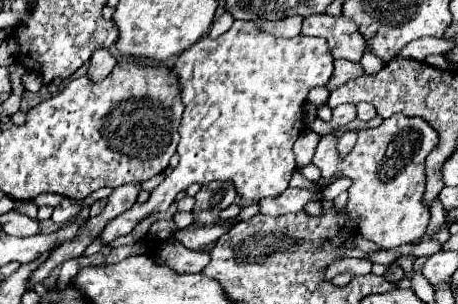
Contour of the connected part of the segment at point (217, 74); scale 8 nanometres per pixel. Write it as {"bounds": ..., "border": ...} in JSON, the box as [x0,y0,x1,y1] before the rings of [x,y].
{"bounds":[99,21,333,245],"border":[[[235,21],[231,29],[217,39],[203,35],[195,45],[185,49],[179,55],[173,71],[179,75],[185,103],[185,117],[179,129],[181,141],[177,147],[181,161],[151,193],[147,203],[135,203],[129,213],[115,217],[105,227],[105,231],[99,235],[105,245],[121,235],[127,235],[147,215],[167,211],[167,207],[175,201],[175,195],[185,191],[191,183],[207,185],[209,181],[233,181],[237,193],[247,201],[261,201],[265,197],[281,195],[289,187],[289,179],[295,171],[293,143],[301,131],[305,131],[303,105],[307,101],[307,93],[313,87],[327,87],[333,75],[333,55],[327,47],[327,41],[321,37],[297,35],[293,39],[283,39],[265,33],[257,23]]]}

